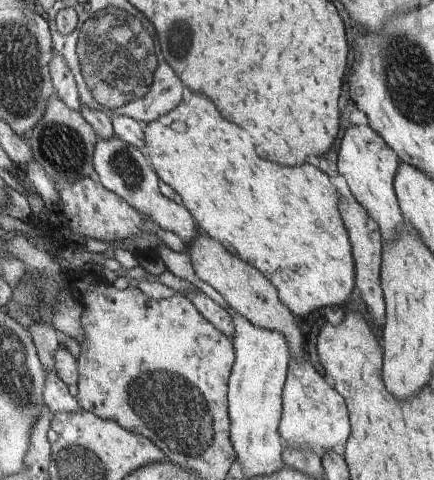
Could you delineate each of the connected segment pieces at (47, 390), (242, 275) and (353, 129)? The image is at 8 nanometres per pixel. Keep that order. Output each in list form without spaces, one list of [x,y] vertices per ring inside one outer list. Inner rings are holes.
[[[43,369],[45,372],[45,388],[43,388],[43,402],[46,408],[54,414],[55,412],[80,411],[82,406],[76,396],[71,396],[71,387],[59,378],[58,372],[53,369]]]
[[[200,231],[187,246],[187,250],[198,277],[217,291],[217,297],[225,305],[233,307],[255,326],[282,332],[289,341],[292,358],[301,359],[306,355],[307,350],[303,352],[305,338],[299,330],[299,318],[280,299],[278,288],[258,268],[229,252],[218,240]]]
[[[351,125],[345,131],[338,148],[339,174],[346,179],[355,198],[370,212],[371,218],[382,229],[383,240],[397,239],[399,228],[404,218],[397,208],[397,197],[394,193],[394,176],[397,166],[397,155],[376,133],[371,125]]]

